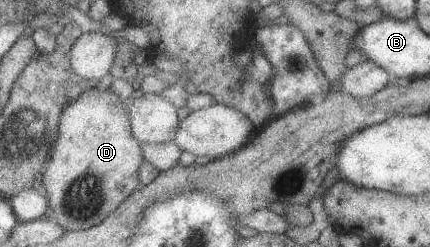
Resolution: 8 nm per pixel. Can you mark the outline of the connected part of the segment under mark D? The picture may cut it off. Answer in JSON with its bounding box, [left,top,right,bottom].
[43,88,146,231]

